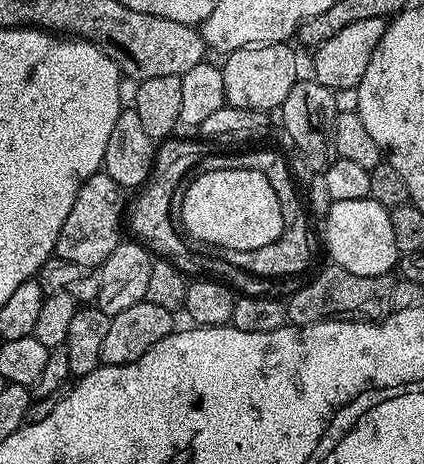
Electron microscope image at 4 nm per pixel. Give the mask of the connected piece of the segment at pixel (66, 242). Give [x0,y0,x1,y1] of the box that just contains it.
[55,172,126,269]

